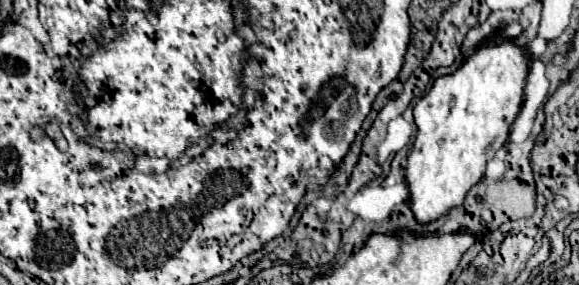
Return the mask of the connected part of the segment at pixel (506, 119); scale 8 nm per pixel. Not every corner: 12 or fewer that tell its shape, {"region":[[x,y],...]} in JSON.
{"region":[[477,47],[415,105],[419,225],[465,201],[509,137],[529,55]]}

